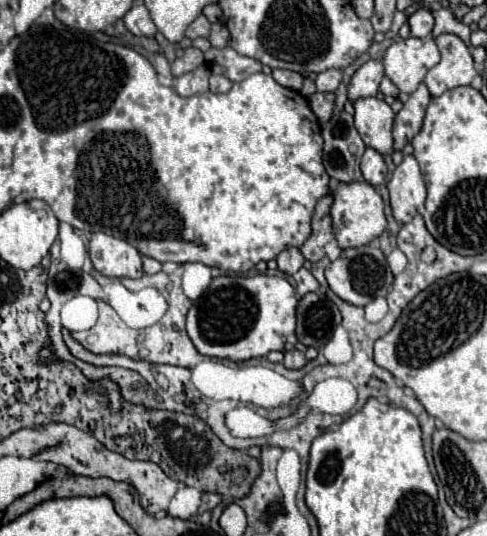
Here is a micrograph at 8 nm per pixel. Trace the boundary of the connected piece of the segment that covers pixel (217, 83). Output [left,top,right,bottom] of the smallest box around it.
[210,74,232,92]

